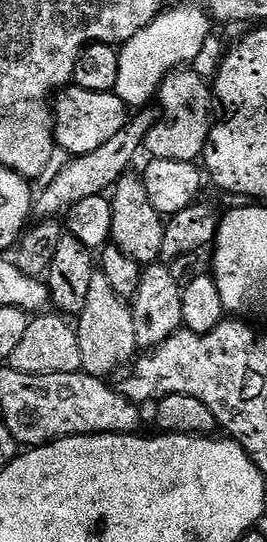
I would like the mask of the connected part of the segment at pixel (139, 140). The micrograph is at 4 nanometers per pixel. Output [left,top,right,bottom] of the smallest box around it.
[34,112,157,220]

